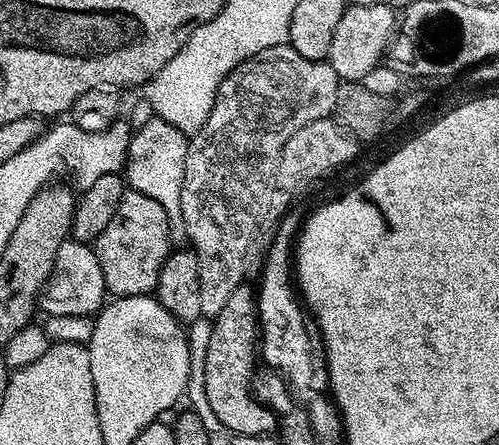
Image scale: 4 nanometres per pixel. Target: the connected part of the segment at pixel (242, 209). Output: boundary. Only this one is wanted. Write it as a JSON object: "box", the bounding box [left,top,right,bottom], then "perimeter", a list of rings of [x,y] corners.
{"box":[180,43,340,318],"perimeter":[[[289,43],[285,45],[277,45],[276,47],[268,47],[264,51],[260,51],[256,55],[252,55],[247,61],[242,61],[229,75],[220,83],[216,99],[212,103],[212,111],[208,115],[208,119],[204,123],[204,127],[200,127],[197,133],[189,138],[186,147],[186,158],[184,159],[184,179],[182,180],[182,190],[180,191],[180,211],[184,219],[184,227],[186,235],[192,235],[192,239],[196,239],[196,243],[200,245],[200,255],[198,259],[198,270],[200,279],[204,279],[204,287],[200,287],[200,311],[208,311],[208,317],[214,318],[220,315],[220,310],[224,308],[224,303],[228,303],[228,299],[232,296],[232,291],[239,285],[243,284],[246,279],[246,256],[250,253],[250,244],[254,241],[254,232],[258,229],[258,204],[262,201],[268,187],[271,188],[275,174],[278,172],[278,163],[280,155],[284,151],[284,143],[288,143],[288,139],[292,139],[292,135],[296,135],[296,131],[300,131],[300,127],[308,127],[308,123],[316,123],[320,119],[330,117],[334,111],[336,103],[336,91],[340,84],[340,79],[336,75],[336,71],[331,67],[329,60],[313,61],[312,59],[304,59],[304,55],[297,53]]]}

